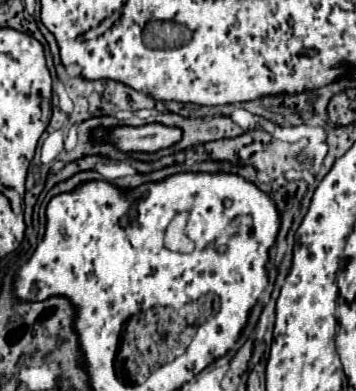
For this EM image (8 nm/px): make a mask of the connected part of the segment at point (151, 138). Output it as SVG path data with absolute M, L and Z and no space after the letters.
M151 123L145 127L115 127L109 133L109 139L117 143L121 151L159 151L181 139L179 129L171 129L159 123Z

